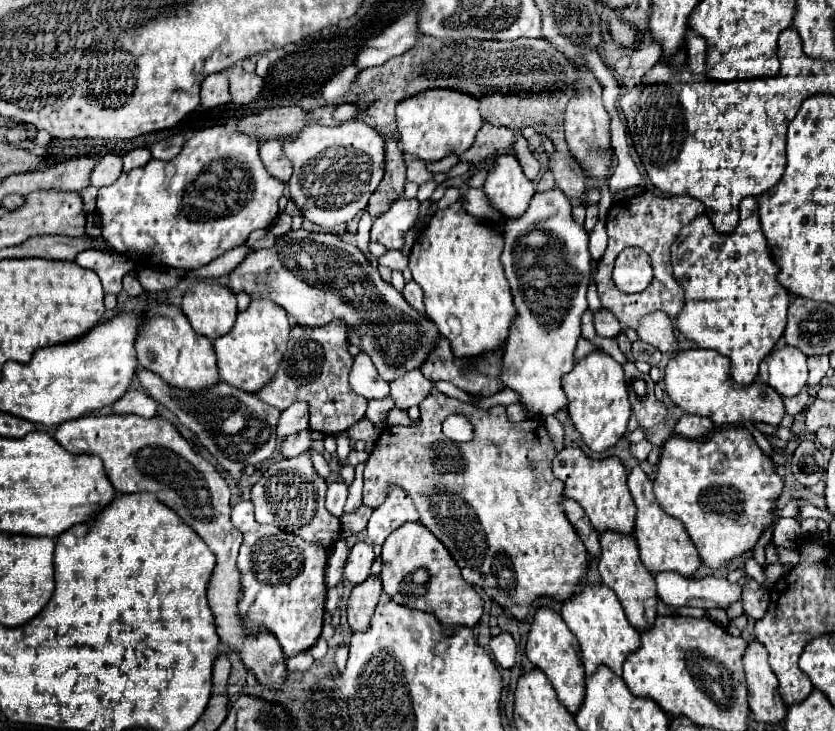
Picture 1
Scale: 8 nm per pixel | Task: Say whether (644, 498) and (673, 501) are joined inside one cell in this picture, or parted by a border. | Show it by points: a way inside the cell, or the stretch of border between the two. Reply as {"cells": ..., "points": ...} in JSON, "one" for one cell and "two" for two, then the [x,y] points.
{"cells":"two","points":[[652,476],[653,492],[657,502],[668,514],[668,517],[677,518],[677,520],[682,522],[684,529],[688,532],[688,537],[691,537]]}

